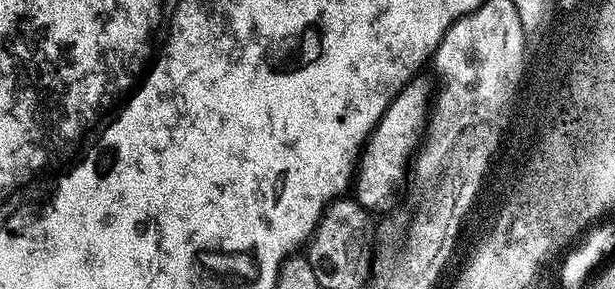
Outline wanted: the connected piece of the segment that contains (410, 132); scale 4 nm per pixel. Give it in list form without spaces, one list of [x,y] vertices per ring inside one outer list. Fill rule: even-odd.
[[[415,78],[400,90],[400,94],[388,106],[366,141],[365,148],[356,165],[356,175],[352,181],[352,196],[363,208],[375,210],[386,204],[394,196],[394,187],[408,176],[412,157],[418,152],[426,135],[426,125],[432,107],[432,88]]]

